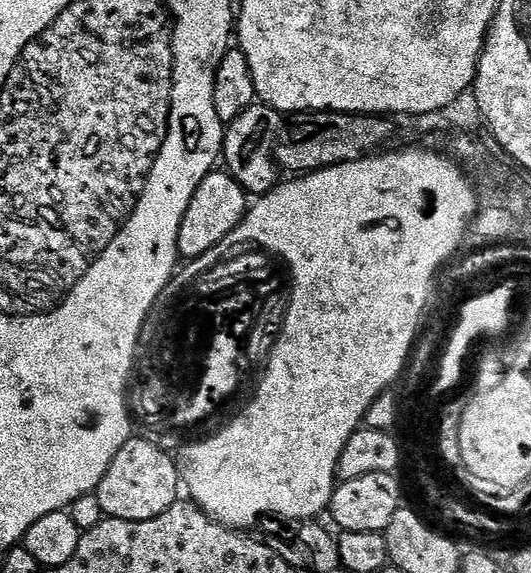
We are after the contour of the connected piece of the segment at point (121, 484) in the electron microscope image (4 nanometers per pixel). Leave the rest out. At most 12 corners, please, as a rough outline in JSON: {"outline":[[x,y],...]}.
{"outline":[[134,435],[96,492],[106,517],[143,521],[179,500],[175,458]]}

